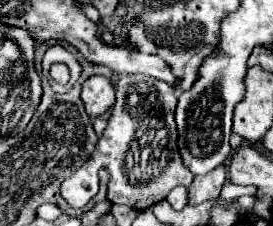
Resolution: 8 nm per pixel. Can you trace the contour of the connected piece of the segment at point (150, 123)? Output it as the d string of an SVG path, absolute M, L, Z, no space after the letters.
M132 74L122 76L116 84L116 102L112 106L112 116L108 118L108 126L98 140L92 156L84 162L82 168L78 168L64 184L60 186L60 196L68 202L72 208L84 208L98 192L98 170L108 168L110 172L110 184L108 184L108 200L114 204L126 204L134 210L144 210L168 196L168 192L176 186L190 186L194 176L184 168L178 152L178 132L174 122L174 108L176 108L176 94L174 88L166 82L160 82L156 78L144 76L144 74Z

